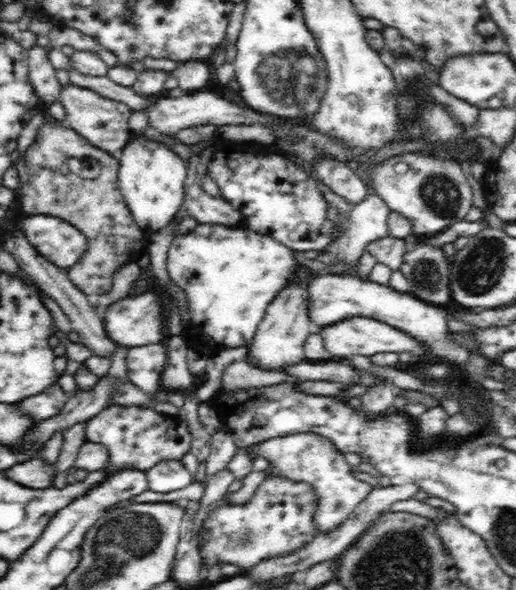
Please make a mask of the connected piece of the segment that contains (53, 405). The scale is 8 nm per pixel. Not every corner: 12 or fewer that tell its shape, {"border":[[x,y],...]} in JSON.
{"border":[[55,382],[18,403],[40,421],[63,410],[70,395]]}

